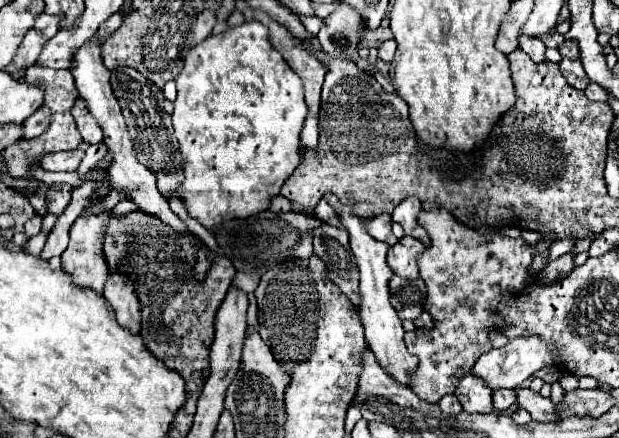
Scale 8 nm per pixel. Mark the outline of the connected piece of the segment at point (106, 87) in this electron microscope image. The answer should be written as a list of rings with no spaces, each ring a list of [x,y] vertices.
[[[96,35],[90,37],[82,47],[76,49],[74,57],[72,57],[72,67],[70,67],[74,81],[76,81],[76,89],[80,99],[86,103],[90,115],[98,121],[98,125],[104,131],[104,143],[108,147],[108,153],[112,155],[112,161],[108,165],[108,179],[112,183],[112,189],[128,189],[128,193],[132,193],[132,201],[146,213],[152,213],[156,217],[160,217],[164,223],[172,225],[178,233],[186,233],[186,225],[172,213],[168,199],[164,199],[164,195],[160,195],[160,191],[156,189],[156,177],[150,169],[146,169],[144,165],[140,165],[136,161],[136,153],[132,149],[132,141],[128,137],[128,129],[124,123],[124,117],[120,113],[120,105],[112,93],[110,81],[108,81],[108,69],[104,67],[102,61],[102,45],[98,43]]]

